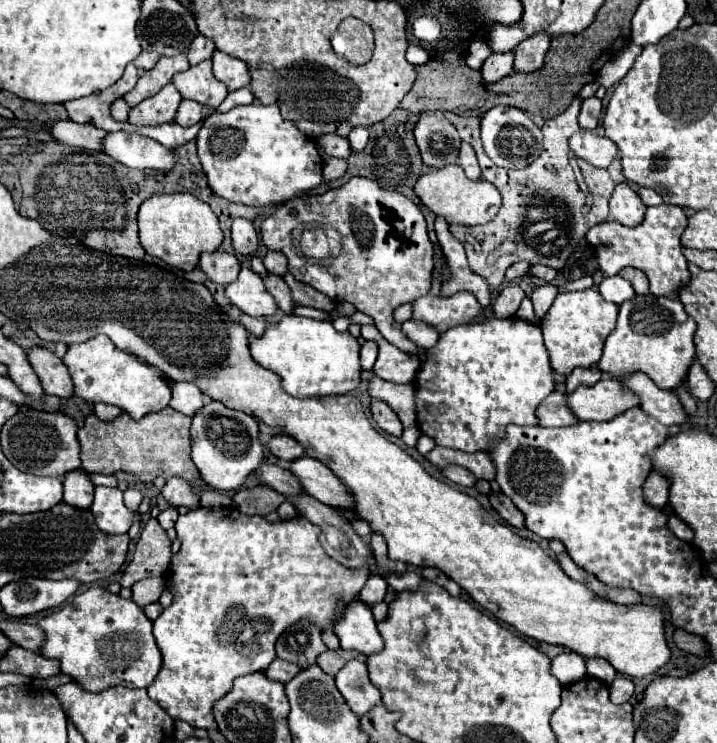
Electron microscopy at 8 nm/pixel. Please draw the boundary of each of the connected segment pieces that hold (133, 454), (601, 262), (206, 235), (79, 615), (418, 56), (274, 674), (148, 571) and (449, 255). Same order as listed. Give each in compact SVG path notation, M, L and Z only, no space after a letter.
M166 406L160 412L146 414L142 420L132 420L122 412L114 422L98 422L94 414L86 418L84 428L78 430L80 460L86 472L114 474L128 472L140 482L154 482L154 478L182 476L186 480L198 480L198 468L190 458L190 422L192 418Z
M660 204L660 206L648 208L642 224L638 226L626 228L618 222L600 222L586 234L586 240L594 248L598 266L602 268L604 274L614 276L626 266L638 268L648 276L650 292L654 296L669 297L675 290L686 286L686 282L690 282L688 262L680 252L682 250L680 236L686 224L688 224L688 218L682 208L672 204Z
M154 194L138 210L140 244L150 256L166 264L192 272L202 252L214 252L222 244L222 230L212 208L192 194Z
M90 586L88 590L76 594L64 608L44 616L38 622L38 628L44 632L44 642L40 654L44 658L60 660L62 674L70 676L86 692L102 692L110 686L128 686L128 688L148 688L162 666L162 656L152 636L152 622L144 616L142 608L132 600L124 600L120 594L112 594L106 588Z
M408 44L406 58L408 58L410 64L424 64L424 62L428 62L428 54L420 46L416 46L416 44Z
M274 658L272 664L266 668L264 674L266 674L268 678L276 680L276 682L286 684L286 682L292 680L294 674L298 674L300 670L302 670L302 668L296 666L296 664L292 664L292 662L286 662L286 660L282 660L282 658Z
M150 518L140 534L140 540L136 544L136 552L122 576L122 586L130 588L138 580L144 580L148 576L164 576L166 566L170 564L170 540L166 538L166 532L160 528L156 518Z
M436 216L434 230L436 230L438 242L442 246L446 264L448 264L448 280L442 282L442 290L440 290L442 296L452 296L452 294L456 294L460 290L468 290L468 292L476 294L478 302L484 308L490 306L490 288L488 288L488 282L468 268L464 246L450 234L448 224L444 222L442 216Z

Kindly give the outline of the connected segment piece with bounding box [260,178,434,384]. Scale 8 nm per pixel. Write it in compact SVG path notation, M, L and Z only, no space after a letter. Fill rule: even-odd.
M350 178L344 186L328 190L322 196L300 196L282 204L262 222L260 234L268 250L280 250L286 254L288 272L292 272L296 280L314 286L332 300L352 302L356 310L374 320L376 327L361 326L361 336L365 340L377 342L380 348L378 360L374 364L376 376L400 384L414 382L420 366L418 358L414 358L418 348L400 332L400 328L396 328L392 312L400 304L412 302L430 292L434 262L426 220L410 198L394 190L384 190L374 180ZM304 222L334 226L342 236L342 254L330 262L318 262L294 252L292 230Z

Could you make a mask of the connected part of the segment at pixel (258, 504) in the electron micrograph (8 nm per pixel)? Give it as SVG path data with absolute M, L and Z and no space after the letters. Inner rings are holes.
M252 486L252 488L240 488L234 498L232 498L232 504L242 512L242 514L270 514L274 512L286 498L276 492L276 490L270 490L268 486ZM270 498L272 498L272 506L270 506Z

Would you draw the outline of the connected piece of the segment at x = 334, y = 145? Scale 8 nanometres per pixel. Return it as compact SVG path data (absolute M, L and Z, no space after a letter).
M324 134L316 140L318 152L322 156L336 156L336 158L348 158L352 154L350 150L350 142L344 136L338 134Z

